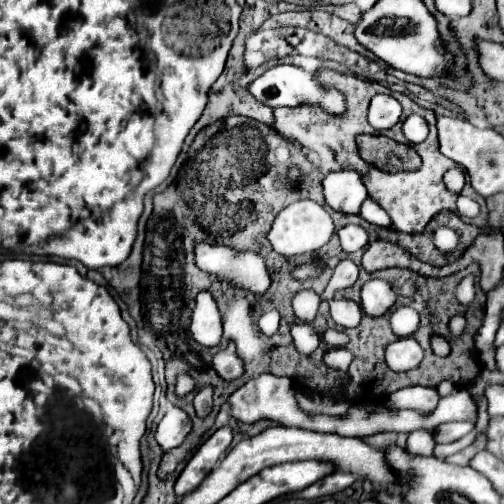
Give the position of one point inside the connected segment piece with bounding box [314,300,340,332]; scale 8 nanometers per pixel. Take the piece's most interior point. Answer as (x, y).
(323, 321)

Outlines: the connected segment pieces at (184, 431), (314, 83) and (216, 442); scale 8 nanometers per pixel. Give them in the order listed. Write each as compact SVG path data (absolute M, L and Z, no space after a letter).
M172 406L166 412L166 416L160 420L160 424L154 432L154 440L162 448L162 452L168 452L168 450L180 446L190 430L192 430L190 416L184 410Z
M274 66L268 72L264 72L258 80L254 80L248 86L250 94L256 96L260 102L268 104L270 108L276 106L302 106L302 104L312 104L312 106L320 106L324 112L334 114L334 116L342 116L346 112L346 96L336 90L336 88L326 88L322 86L314 74L298 68L298 66Z
M228 426L216 430L198 448L198 452L190 458L190 462L186 464L186 468L178 476L176 486L174 486L176 496L184 496L184 494L192 492L192 488L196 488L196 484L200 484L200 480L204 480L204 476L208 476L208 472L216 466L220 456L228 450L230 442L232 442L232 430Z

